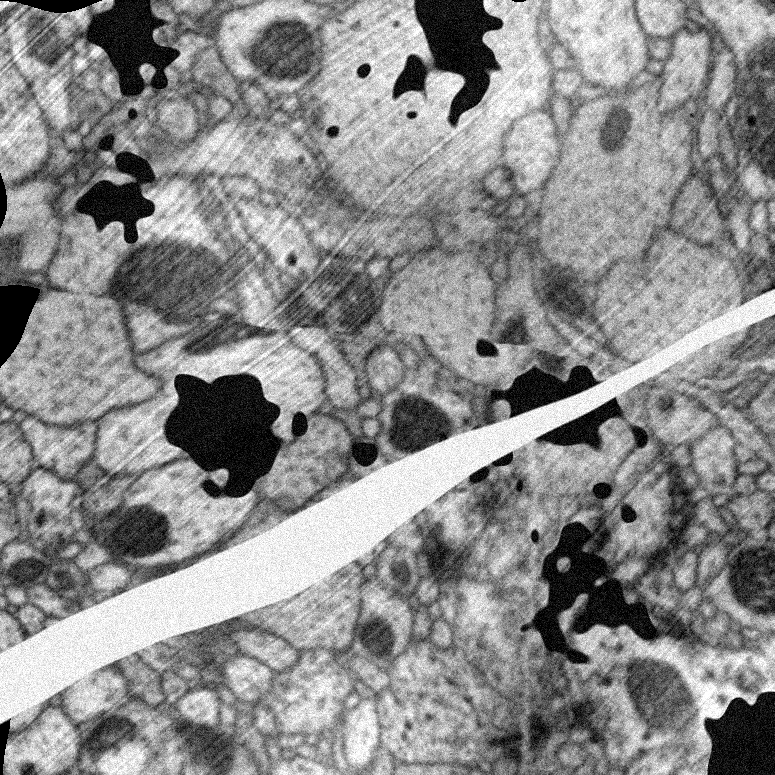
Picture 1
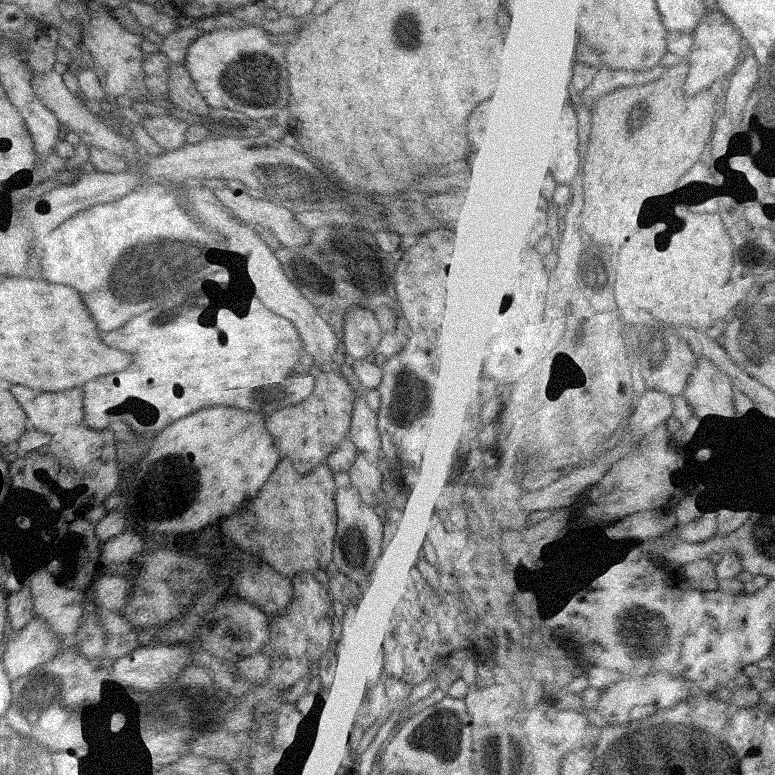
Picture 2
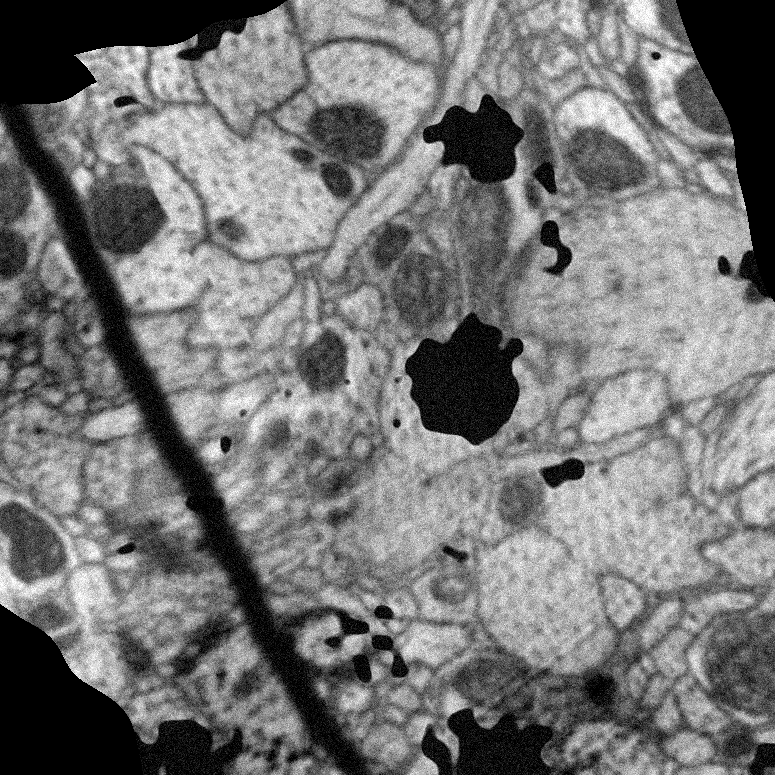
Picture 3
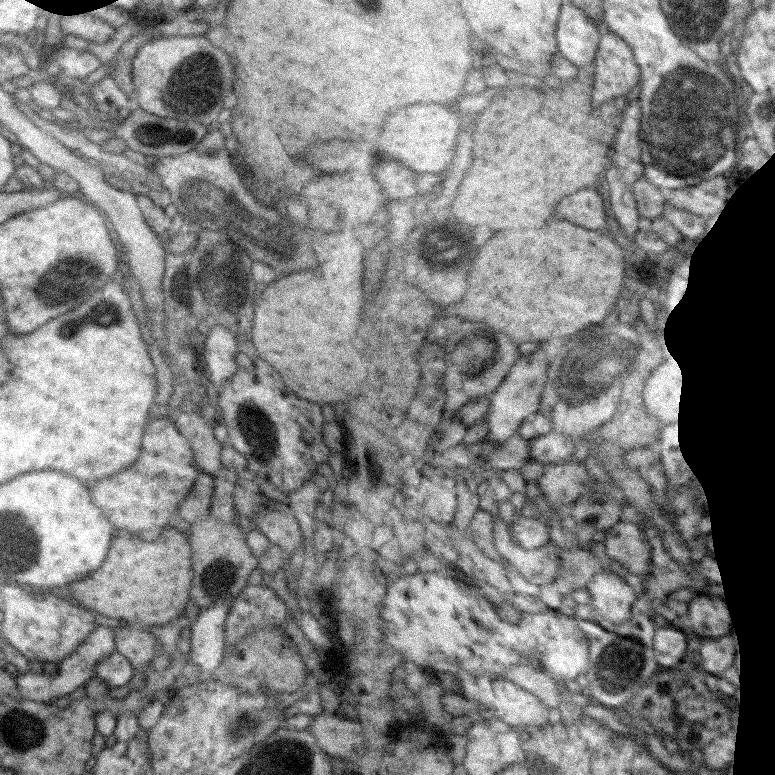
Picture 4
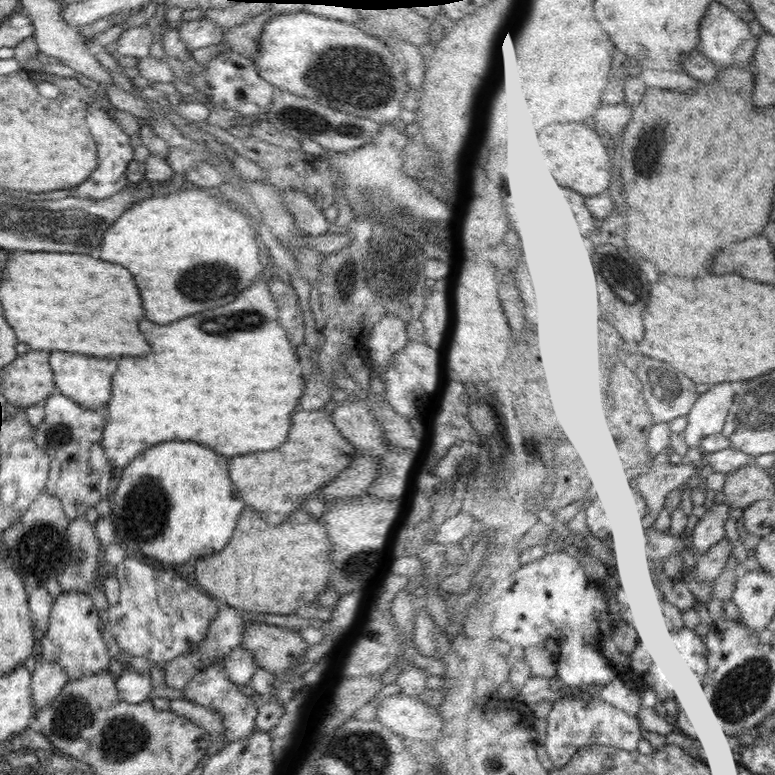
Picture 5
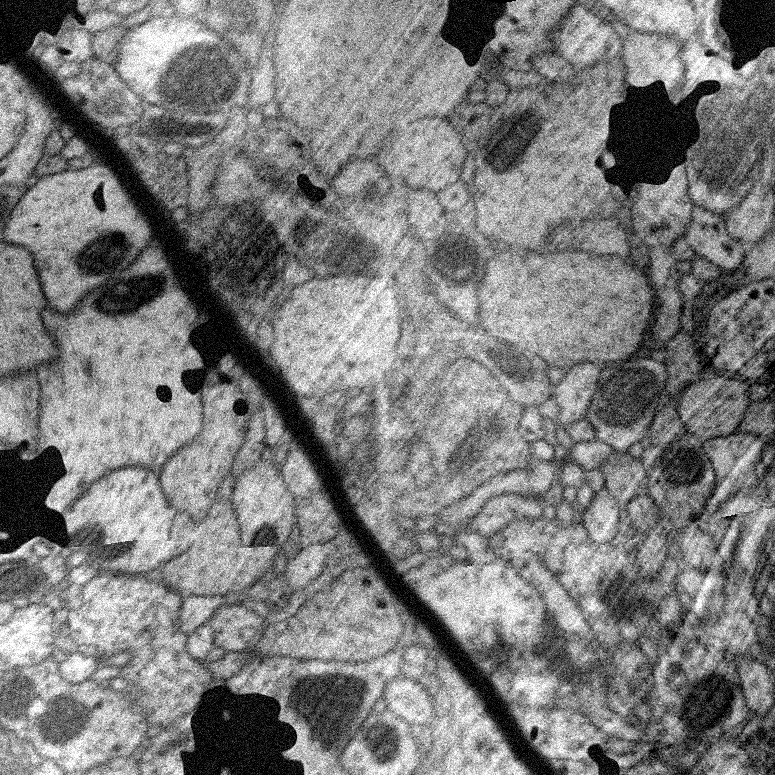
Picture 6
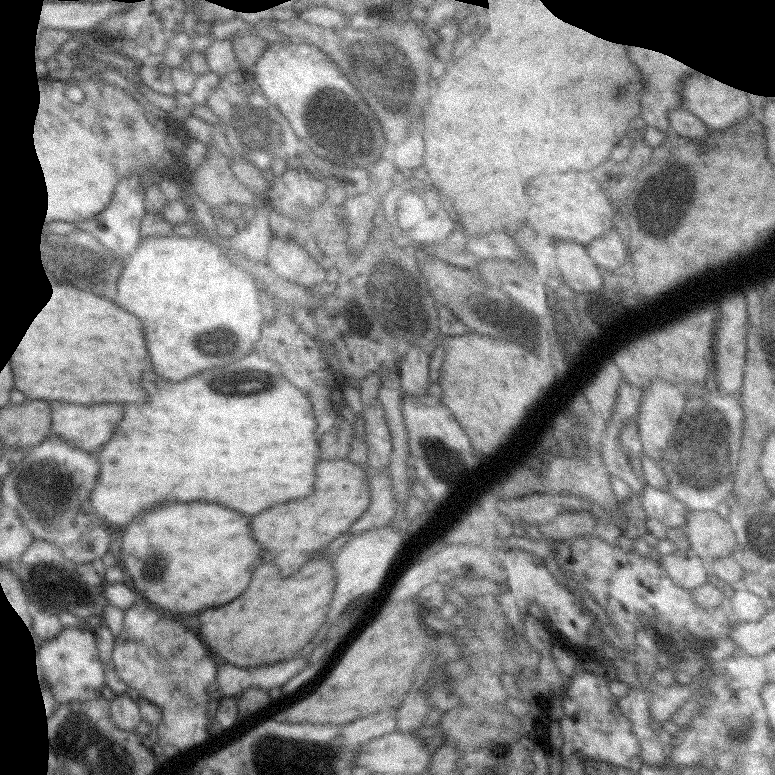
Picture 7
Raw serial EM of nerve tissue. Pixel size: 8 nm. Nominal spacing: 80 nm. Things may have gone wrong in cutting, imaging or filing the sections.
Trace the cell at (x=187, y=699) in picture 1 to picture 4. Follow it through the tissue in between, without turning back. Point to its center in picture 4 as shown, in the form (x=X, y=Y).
(x=72, y=672)

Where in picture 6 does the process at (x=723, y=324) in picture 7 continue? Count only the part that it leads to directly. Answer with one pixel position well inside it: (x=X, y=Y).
(x=666, y=278)

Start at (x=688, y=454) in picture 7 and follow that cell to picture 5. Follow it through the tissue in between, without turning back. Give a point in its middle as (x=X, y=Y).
(x=767, y=407)

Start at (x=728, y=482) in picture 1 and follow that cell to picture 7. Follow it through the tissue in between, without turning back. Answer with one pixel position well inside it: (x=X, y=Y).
(x=661, y=411)

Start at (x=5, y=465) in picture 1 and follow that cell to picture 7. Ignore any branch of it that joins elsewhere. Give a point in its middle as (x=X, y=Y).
(x=21, y=426)

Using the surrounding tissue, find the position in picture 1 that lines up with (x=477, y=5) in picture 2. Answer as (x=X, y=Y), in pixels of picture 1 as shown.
(x=522, y=21)

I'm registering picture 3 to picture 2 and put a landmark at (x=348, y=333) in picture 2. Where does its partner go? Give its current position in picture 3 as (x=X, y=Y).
(x=349, y=298)

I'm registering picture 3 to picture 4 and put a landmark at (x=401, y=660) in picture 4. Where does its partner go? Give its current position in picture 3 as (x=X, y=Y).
(x=227, y=598)

